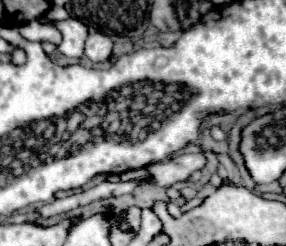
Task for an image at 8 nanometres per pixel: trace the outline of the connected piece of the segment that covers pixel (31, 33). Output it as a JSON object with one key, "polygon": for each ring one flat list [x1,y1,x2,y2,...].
{"polygon":[[40,22,22,24,18,30,20,30,20,34,26,40,32,40,32,42,40,42,40,40,50,40,52,44,60,44,62,42,62,34,60,34,58,28,46,26,46,24,40,24]]}

